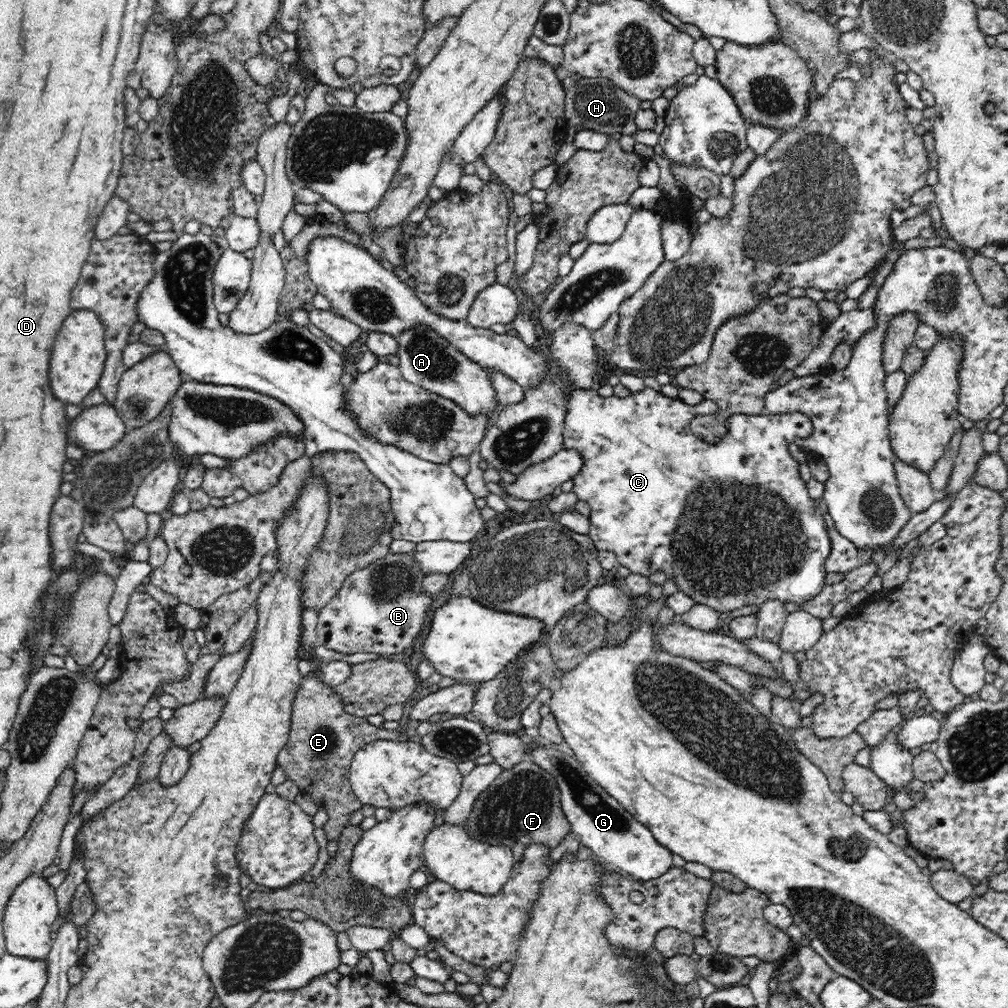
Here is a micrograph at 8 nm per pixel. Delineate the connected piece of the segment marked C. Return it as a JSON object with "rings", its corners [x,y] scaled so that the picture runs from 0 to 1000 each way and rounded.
{"rings":[[[565,383],[562,389],[559,444],[572,446],[578,454],[578,465],[568,474],[568,487],[574,497],[577,496],[585,501],[583,531],[594,547],[608,548],[616,563],[624,564],[627,568],[636,569],[642,573],[645,569],[657,565],[663,574],[673,580],[675,587],[712,608],[725,607],[743,600],[753,602],[762,595],[774,595],[777,598],[790,597],[790,600],[798,600],[818,583],[820,567],[817,562],[824,547],[824,534],[820,525],[823,518],[820,509],[812,496],[802,491],[800,478],[793,469],[792,457],[782,447],[782,440],[788,438],[790,434],[802,435],[806,431],[806,418],[800,411],[794,409],[765,413],[758,409],[754,412],[726,411],[721,415],[721,430],[713,439],[701,439],[692,435],[685,426],[687,415],[696,413],[696,411],[712,411],[714,407],[715,405],[708,398],[700,395],[686,403],[674,395],[663,394],[643,383],[640,383],[637,388],[626,389],[619,395],[610,392],[597,394],[592,387],[586,385],[579,387],[572,383]]]}

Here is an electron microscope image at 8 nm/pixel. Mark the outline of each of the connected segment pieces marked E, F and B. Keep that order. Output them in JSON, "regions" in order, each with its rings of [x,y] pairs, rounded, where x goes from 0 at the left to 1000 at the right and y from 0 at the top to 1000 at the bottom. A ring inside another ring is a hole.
{"regions":[[[[316,662],[299,673],[298,681],[291,696],[289,723],[284,739],[276,747],[275,759],[279,760],[284,772],[296,779],[296,784],[307,788],[316,801],[324,804],[325,813],[318,821],[324,834],[333,833],[340,821],[346,818],[347,809],[358,802],[358,796],[349,784],[346,775],[346,760],[350,750],[363,738],[371,735],[395,735],[399,730],[398,724],[382,724],[366,718],[363,711],[353,711],[346,708],[340,702],[340,696],[336,688],[333,688],[329,681],[321,679],[316,674]]],[[[520,754],[499,765],[474,789],[466,810],[458,816],[463,826],[486,839],[539,837],[550,843],[564,827],[566,817],[557,801],[557,786],[549,769],[528,754]]],[[[388,548],[348,567],[333,592],[316,608],[314,639],[340,650],[371,648],[388,652],[407,646],[431,596],[431,591],[419,588],[422,571],[408,550]]]]}

